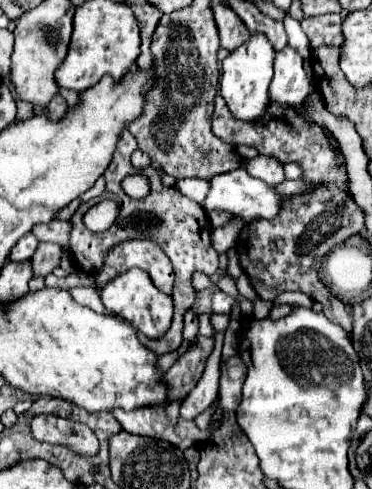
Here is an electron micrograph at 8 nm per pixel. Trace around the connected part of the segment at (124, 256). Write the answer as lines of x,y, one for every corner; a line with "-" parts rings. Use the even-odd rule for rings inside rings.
127,239
117,243
107,255
105,265
95,271
97,287
113,281
119,273
139,267
149,273
155,287
163,293
171,293
173,287
173,267
163,249
153,239

